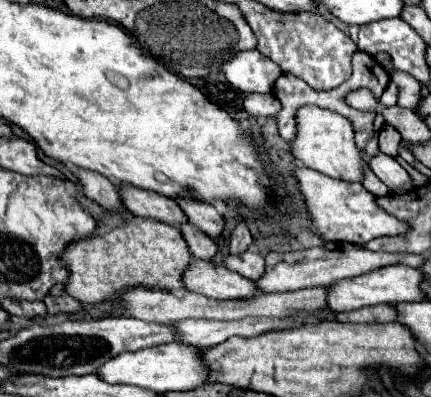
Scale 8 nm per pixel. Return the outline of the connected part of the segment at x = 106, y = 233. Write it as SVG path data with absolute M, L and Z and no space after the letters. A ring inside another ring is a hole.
M123 184L121 196L131 214L119 216L115 212L109 212L109 216L99 222L93 236L89 236L87 240L73 242L63 252L63 262L71 270L69 282L65 284L65 290L69 296L65 294L65 296L55 298L49 294L43 300L47 304L49 314L73 314L81 310L81 302L99 304L105 300L115 300L117 296L123 294L123 290L131 290L137 286L159 288L167 292L181 292L185 290L183 272L193 262L193 256L205 262L211 262L215 258L217 244L211 238L219 238L223 234L225 220L211 204L197 202L197 200L183 200L183 198L181 200L177 198L175 202L173 198L159 196L157 192L133 188L127 184ZM187 218L191 224L185 224ZM195 226L199 226L205 234Z

